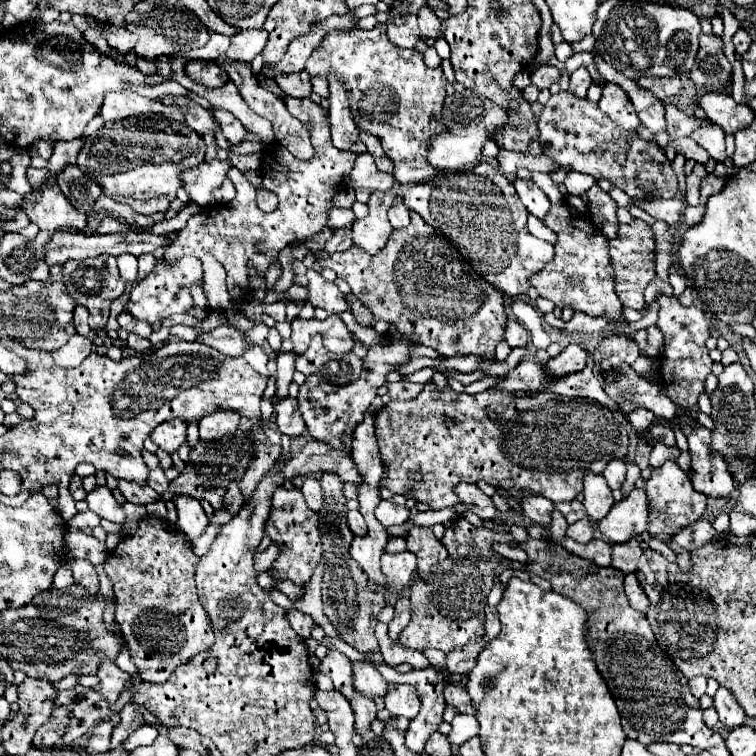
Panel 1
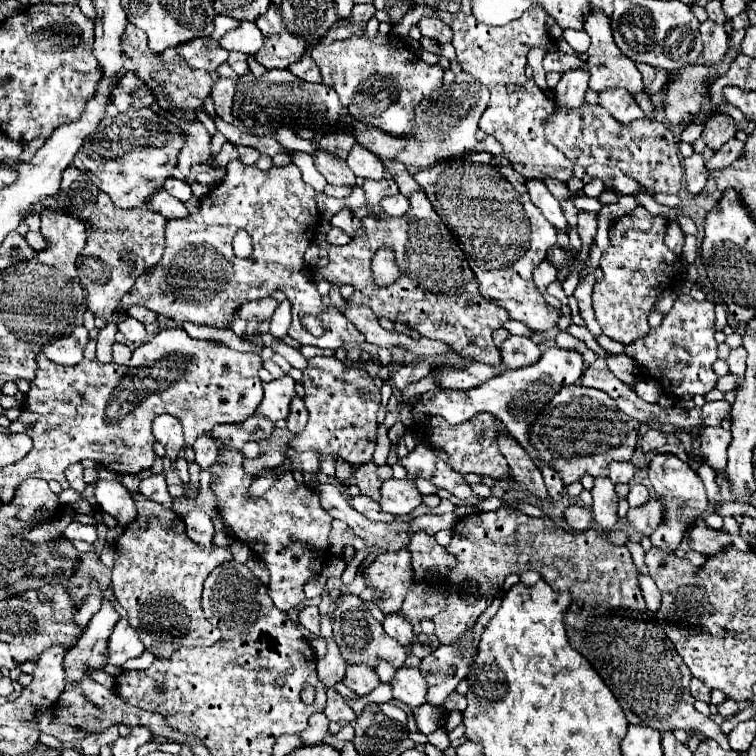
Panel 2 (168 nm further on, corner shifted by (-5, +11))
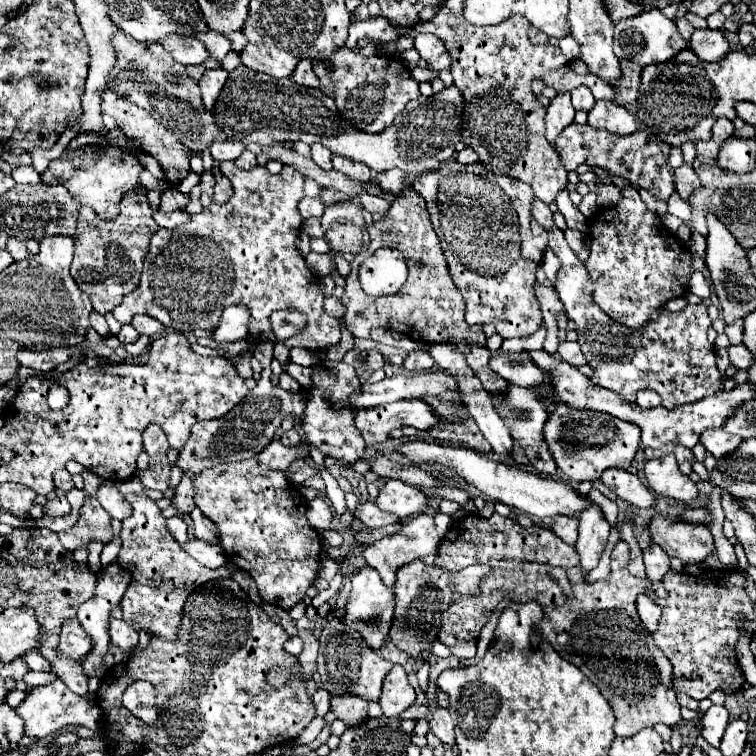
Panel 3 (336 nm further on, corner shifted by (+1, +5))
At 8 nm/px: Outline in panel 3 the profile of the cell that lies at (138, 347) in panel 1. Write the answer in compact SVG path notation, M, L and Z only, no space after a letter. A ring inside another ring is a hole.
M124 324L124 326L122 326L122 330L120 330L120 334L118 334L118 340L120 340L122 344L136 342L136 340L138 340L138 332L134 330L134 326L132 326L132 324Z

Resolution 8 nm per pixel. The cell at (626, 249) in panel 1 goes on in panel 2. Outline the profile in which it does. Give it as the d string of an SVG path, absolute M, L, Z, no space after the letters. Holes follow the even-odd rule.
M638 206L610 226L610 246L600 258L604 280L594 286L592 300L596 320L604 334L624 346L648 334L650 326L646 318L650 308L666 288L680 280L684 272L680 258L672 256L672 250L664 244L666 224L668 220L664 216L652 216L646 208Z

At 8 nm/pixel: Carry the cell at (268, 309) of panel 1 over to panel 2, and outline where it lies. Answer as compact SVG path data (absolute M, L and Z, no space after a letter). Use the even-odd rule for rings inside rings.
M268 296L268 298L262 298L262 300L254 300L250 304L244 304L238 310L238 316L244 318L244 320L252 320L252 318L266 320L266 318L272 318L272 314L274 314L276 308L278 308L278 302Z

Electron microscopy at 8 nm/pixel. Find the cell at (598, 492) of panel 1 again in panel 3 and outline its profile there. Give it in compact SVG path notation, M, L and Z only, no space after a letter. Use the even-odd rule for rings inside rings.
M596 504L586 508L580 514L578 540L576 540L574 548L580 556L580 568L584 574L598 566L598 560L608 542L608 532L610 532L610 526Z

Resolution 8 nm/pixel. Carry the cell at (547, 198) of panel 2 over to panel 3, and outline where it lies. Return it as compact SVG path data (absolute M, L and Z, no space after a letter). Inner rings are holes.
M534 200L532 216L548 230L550 234L548 248L560 260L560 270L556 274L554 290L560 302L564 304L564 312L568 314L568 318L576 322L578 344L588 360L588 366L592 368L592 382L622 394L630 402L636 400L638 390L652 388L660 394L662 406L666 408L676 408L680 404L696 402L706 394L714 394L724 388L722 376L716 368L714 346L706 338L706 330L712 324L712 320L704 304L696 306L690 304L680 312L662 310L658 314L658 320L648 322L638 332L628 332L628 330L624 332L624 326L612 322L612 318L608 318L608 314L604 314L592 302L590 274L566 244L564 232L554 224L552 210L544 202Z

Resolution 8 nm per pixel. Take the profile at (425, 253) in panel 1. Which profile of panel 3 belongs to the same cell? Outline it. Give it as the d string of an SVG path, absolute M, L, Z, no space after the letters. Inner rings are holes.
M406 186L404 192L392 202L380 226L382 228L374 228L374 226L368 228L370 238L372 238L368 252L376 252L378 248L396 248L404 252L406 264L408 264L408 280L406 280L406 286L402 286L396 294L378 296L378 298L368 296L362 292L360 280L358 280L360 262L354 260L352 272L346 278L344 296L342 296L342 302L346 306L346 314L344 314L346 328L356 338L368 338L370 330L380 326L380 328L396 330L422 344L452 342L460 348L460 352L466 354L468 366L476 372L476 376L480 378L480 382L490 394L500 394L500 390L508 390L510 382L504 382L504 378L494 374L488 366L490 352L486 348L486 336L482 332L482 326L468 326L464 320L464 308L466 308L464 298L452 282L446 260L442 256L440 240L430 224L430 216L428 216L422 196L416 190Z

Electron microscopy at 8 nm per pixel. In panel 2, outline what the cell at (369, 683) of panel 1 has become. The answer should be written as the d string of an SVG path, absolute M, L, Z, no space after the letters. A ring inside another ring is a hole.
M352 664L346 668L344 684L350 690L354 690L358 696L366 696L380 684L380 678L376 670L370 668L368 664Z

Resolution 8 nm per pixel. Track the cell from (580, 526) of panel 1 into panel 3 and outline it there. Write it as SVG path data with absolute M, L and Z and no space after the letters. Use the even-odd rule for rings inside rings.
M556 516L556 520L550 526L550 530L560 540L564 540L566 544L574 544L576 542L576 528L578 528L578 520L576 518L568 518L568 516Z

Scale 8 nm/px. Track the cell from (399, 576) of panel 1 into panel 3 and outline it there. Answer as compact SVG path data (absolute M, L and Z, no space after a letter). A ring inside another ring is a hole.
M364 566L362 570L358 570L352 576L352 590L350 590L350 596L344 604L342 622L352 626L356 632L360 632L364 642L368 646L372 646L372 650L380 650L380 646L388 638L392 616L394 616L394 592L392 592L392 588L382 584L380 574L378 574L376 568Z

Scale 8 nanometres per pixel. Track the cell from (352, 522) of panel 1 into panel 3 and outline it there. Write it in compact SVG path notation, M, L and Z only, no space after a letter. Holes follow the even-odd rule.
M366 502L366 504L358 506L356 512L354 512L354 516L356 516L358 520L362 520L368 528L382 528L382 526L388 526L388 524L398 522L396 514L380 510L374 502Z

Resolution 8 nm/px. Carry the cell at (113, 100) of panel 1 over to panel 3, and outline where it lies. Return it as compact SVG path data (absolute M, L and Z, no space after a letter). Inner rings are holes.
M112 92L102 94L102 112L110 114L116 120L118 128L122 128L122 132L126 134L126 138L132 144L136 144L140 150L144 150L146 154L154 156L160 162L162 172L164 172L164 180L170 186L178 186L186 178L186 174L190 172L190 164L188 164L190 154L188 154L188 150L184 150L184 146L178 142L178 138L172 132L168 132L164 126L160 126L160 122L156 122L148 112L144 112L142 108L134 106L132 102L128 102L124 98L118 98Z

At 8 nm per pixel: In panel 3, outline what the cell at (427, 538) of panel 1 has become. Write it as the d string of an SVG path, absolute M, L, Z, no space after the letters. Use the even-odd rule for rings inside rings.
M414 560L408 566L398 570L398 578L394 584L396 596L396 610L394 622L390 628L390 638L396 648L402 648L410 658L420 658L422 652L432 652L432 642L438 640L442 630L442 614L454 604L460 596L478 596L482 580L490 574L488 564L474 564L460 572L442 572L436 566L426 566L420 560Z

